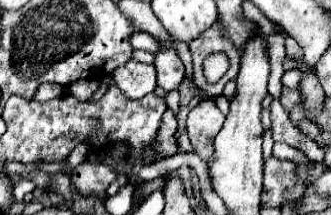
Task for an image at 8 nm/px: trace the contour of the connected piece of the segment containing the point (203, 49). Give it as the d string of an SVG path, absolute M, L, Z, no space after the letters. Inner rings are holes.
M215 23L211 29L207 29L203 35L199 35L197 39L191 41L189 45L191 55L193 55L193 81L199 89L203 89L205 93L209 93L211 97L217 97L223 93L223 85L236 77L239 72L239 53L235 49L235 45L231 41L227 41L221 35L221 27L219 23ZM211 53L225 53L229 57L229 69L227 73L217 81L217 83L207 83L203 71L201 71L201 61L211 55Z

